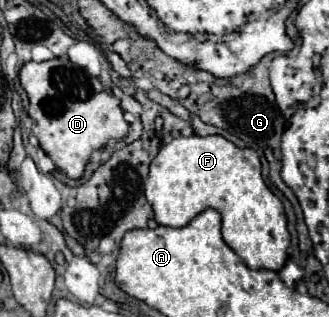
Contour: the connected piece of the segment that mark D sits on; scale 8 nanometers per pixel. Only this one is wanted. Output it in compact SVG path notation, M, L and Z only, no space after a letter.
M53 58L39 64L27 62L23 64L19 78L29 96L27 114L33 120L31 132L37 136L41 148L51 156L57 170L69 178L77 180L83 176L93 150L107 146L109 140L121 140L129 132L119 98L107 92L95 76L65 58Z

